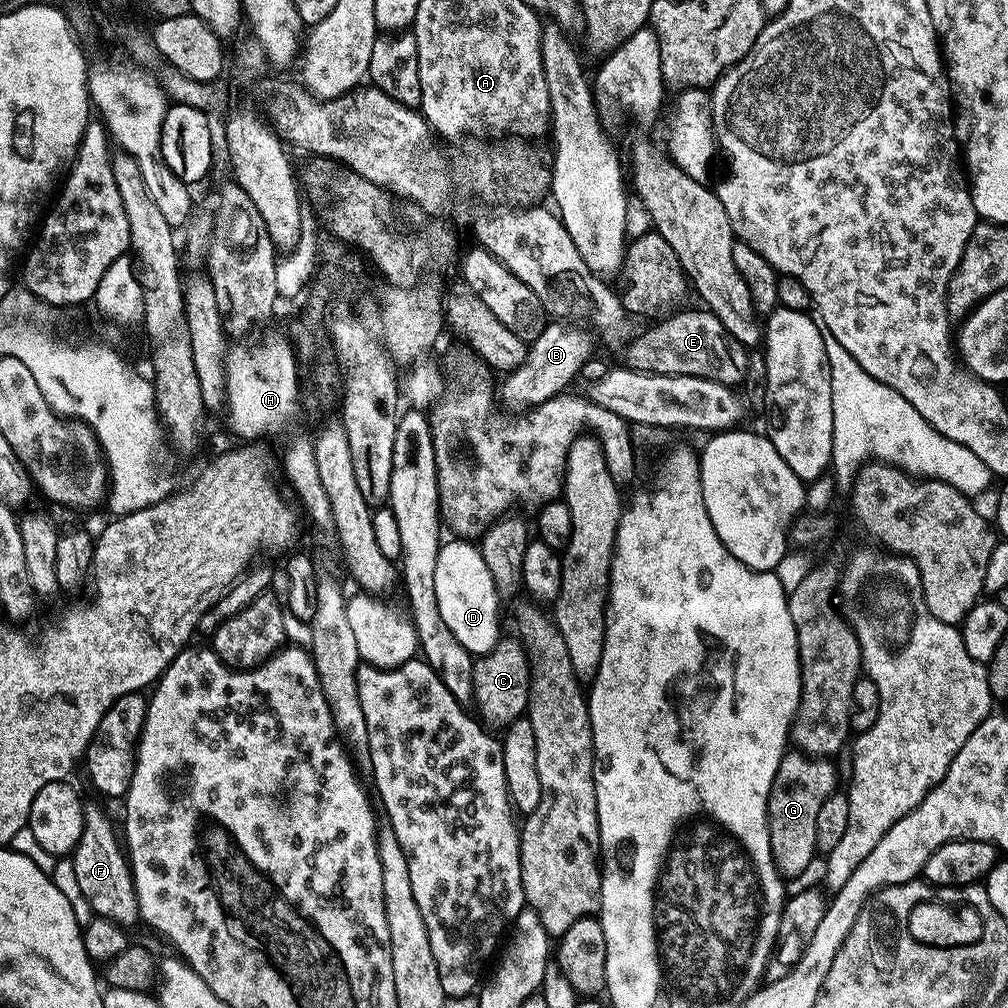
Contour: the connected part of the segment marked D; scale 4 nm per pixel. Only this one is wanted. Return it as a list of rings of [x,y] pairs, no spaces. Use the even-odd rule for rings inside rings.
[[[452,538],[441,545],[435,563],[434,586],[439,614],[463,648],[478,658],[492,651],[502,636],[498,612],[500,594],[479,547],[473,541]]]

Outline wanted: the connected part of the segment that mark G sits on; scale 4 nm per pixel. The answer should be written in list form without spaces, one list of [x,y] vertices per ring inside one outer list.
[[[790,750],[778,766],[778,774],[768,795],[768,829],[772,857],[785,878],[802,875],[811,866],[812,859],[818,856],[818,809],[838,788],[836,768],[832,763],[825,757],[812,757],[799,750]]]

